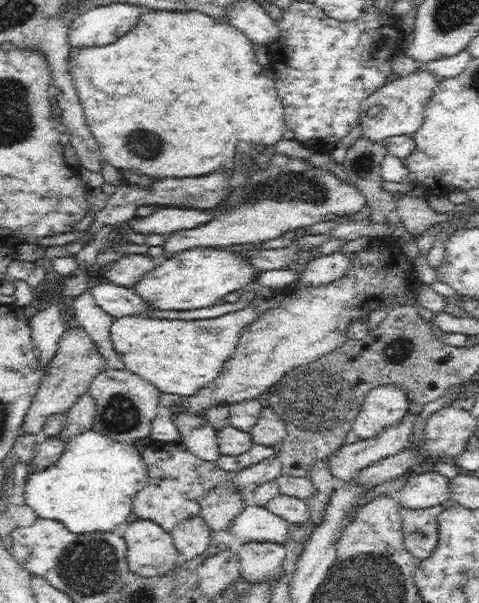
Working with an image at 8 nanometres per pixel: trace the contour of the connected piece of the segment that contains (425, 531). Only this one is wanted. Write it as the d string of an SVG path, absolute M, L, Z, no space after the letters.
M440 504L429 508L399 508L405 548L418 562L431 556L437 548L438 516L443 511L444 508Z

